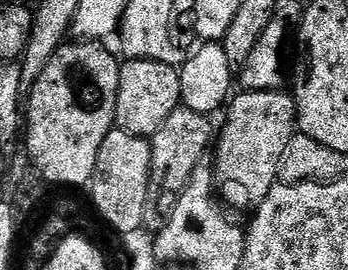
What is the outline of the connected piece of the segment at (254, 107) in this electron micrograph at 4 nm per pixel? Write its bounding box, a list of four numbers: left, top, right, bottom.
[213,89,298,212]

